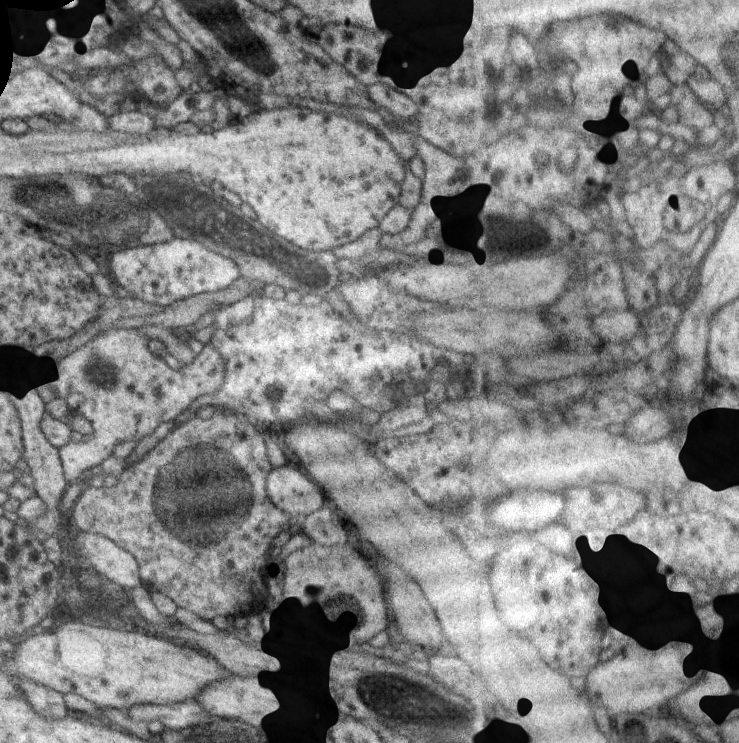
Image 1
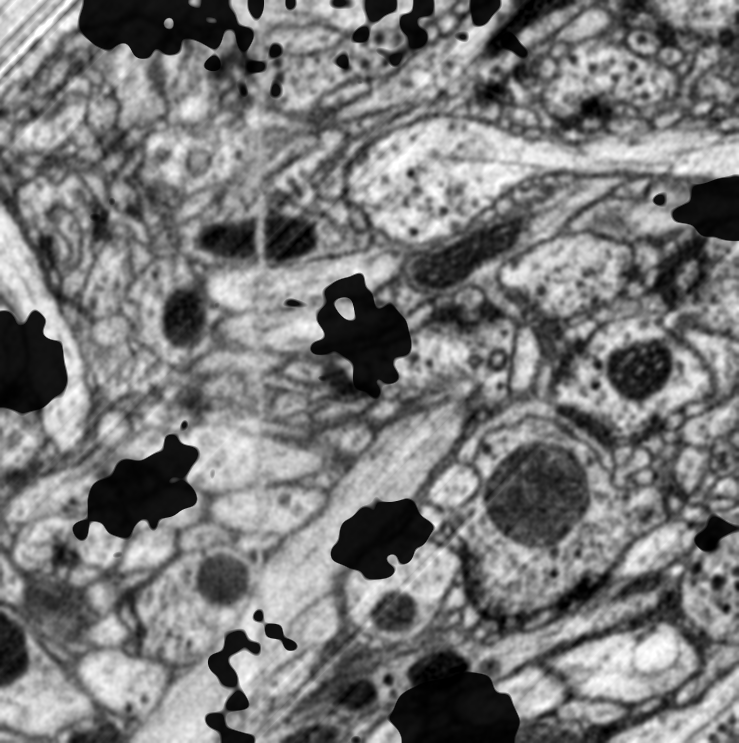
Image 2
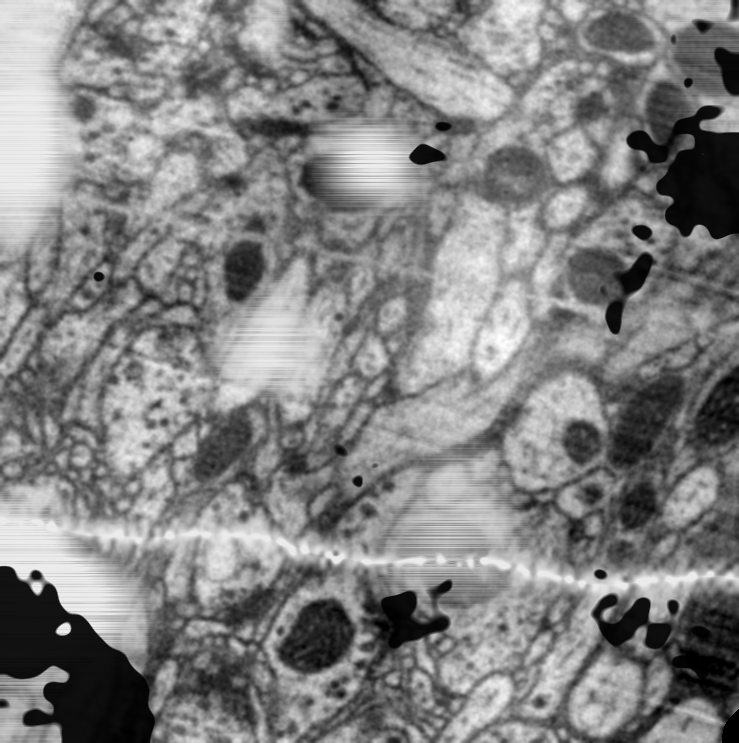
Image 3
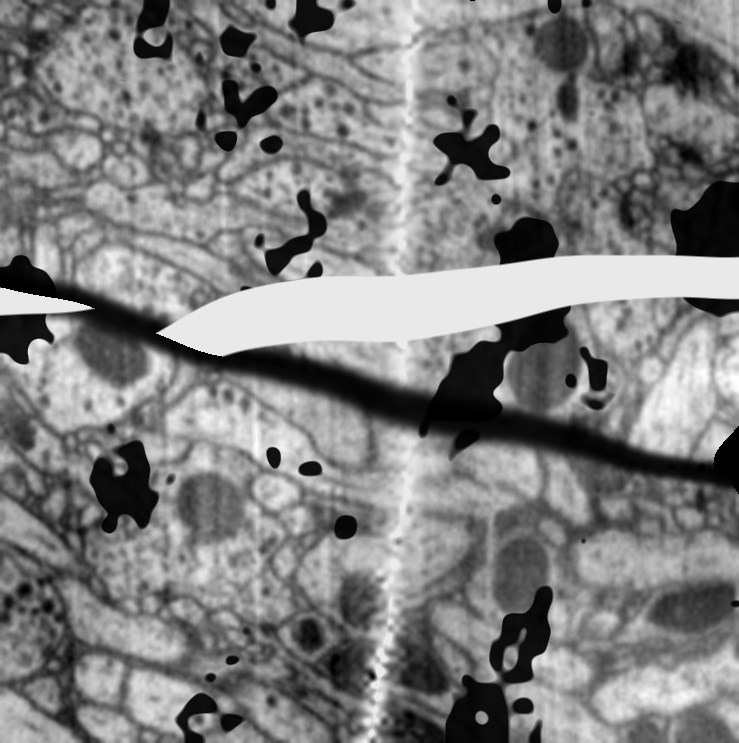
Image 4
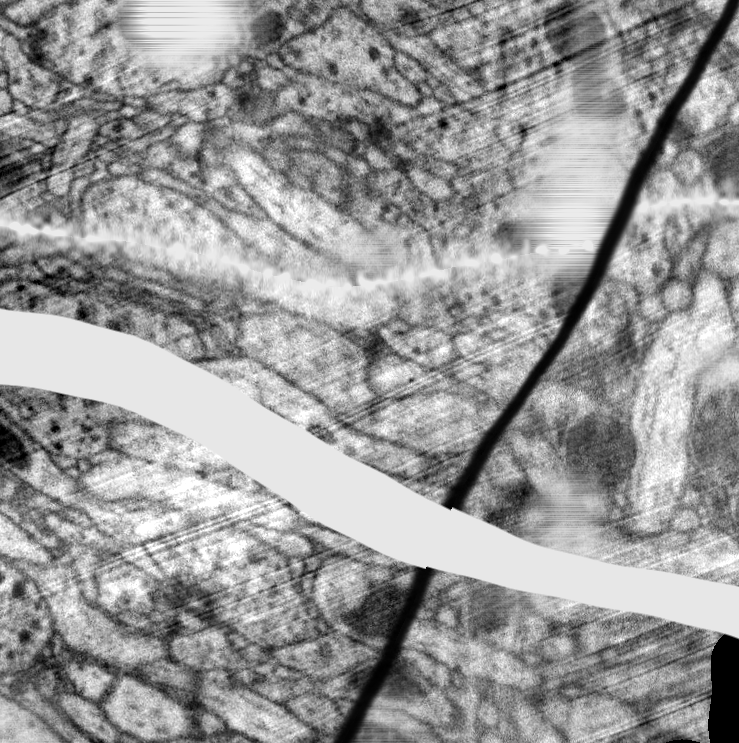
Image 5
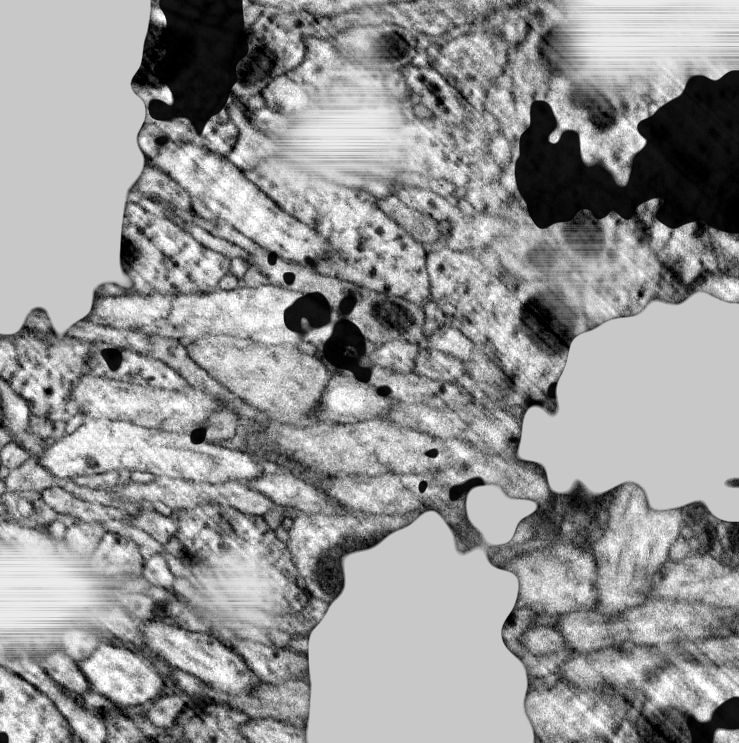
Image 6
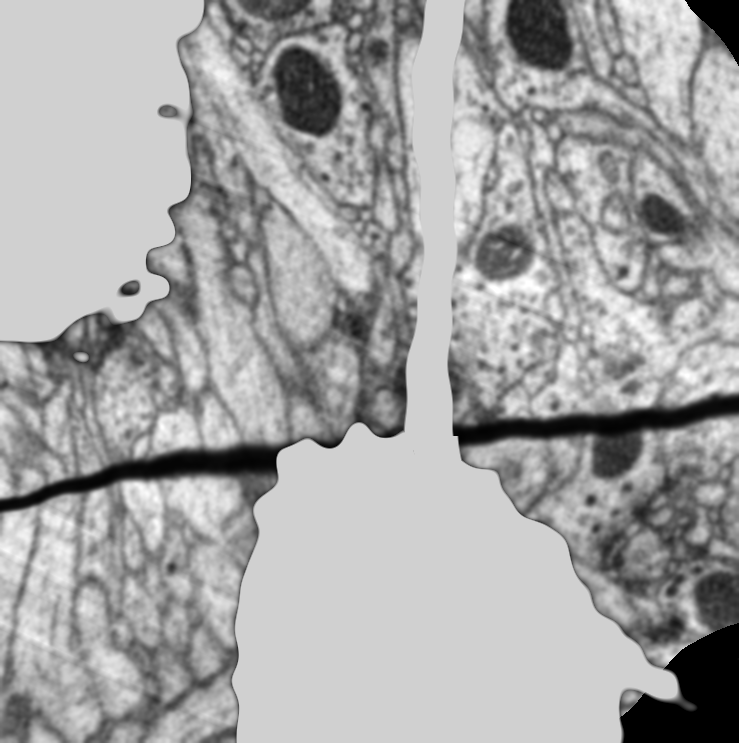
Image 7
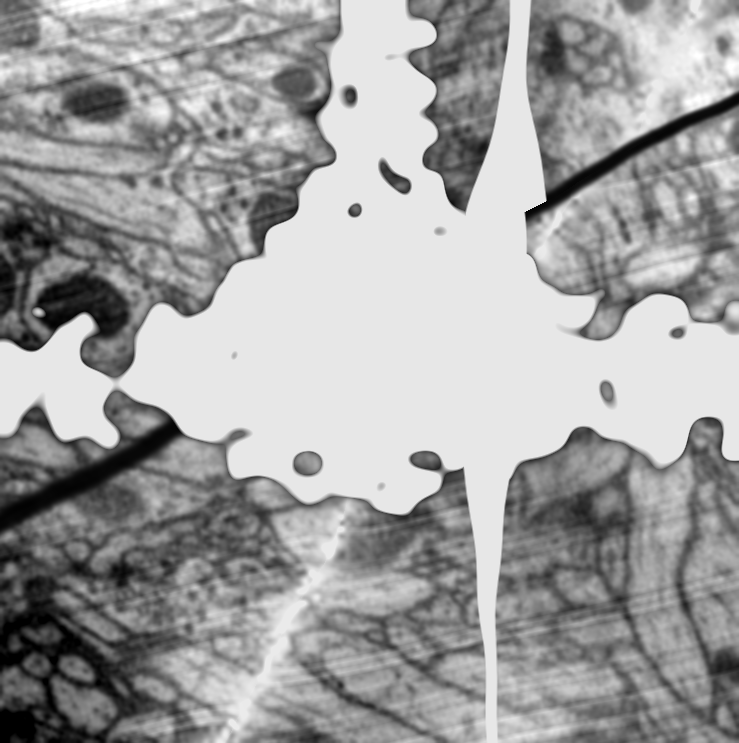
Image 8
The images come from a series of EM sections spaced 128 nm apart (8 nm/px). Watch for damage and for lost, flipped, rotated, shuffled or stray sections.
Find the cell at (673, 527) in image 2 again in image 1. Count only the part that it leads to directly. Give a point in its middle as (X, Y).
(105, 556)

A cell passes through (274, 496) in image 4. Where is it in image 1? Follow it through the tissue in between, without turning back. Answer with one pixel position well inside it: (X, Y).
(294, 492)

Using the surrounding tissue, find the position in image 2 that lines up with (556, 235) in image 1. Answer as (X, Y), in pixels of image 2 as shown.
(182, 235)

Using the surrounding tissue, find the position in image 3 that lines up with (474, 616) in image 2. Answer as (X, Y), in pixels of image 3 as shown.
(575, 526)

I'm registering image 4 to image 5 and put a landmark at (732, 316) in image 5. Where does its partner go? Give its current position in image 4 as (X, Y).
(717, 386)

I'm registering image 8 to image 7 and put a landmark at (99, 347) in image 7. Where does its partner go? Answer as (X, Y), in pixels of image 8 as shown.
(192, 569)

